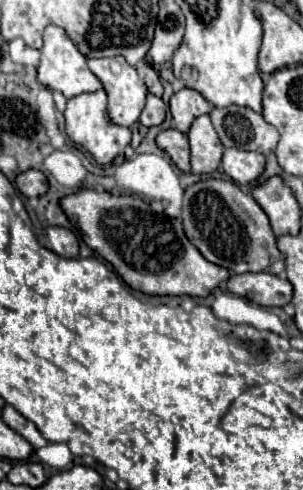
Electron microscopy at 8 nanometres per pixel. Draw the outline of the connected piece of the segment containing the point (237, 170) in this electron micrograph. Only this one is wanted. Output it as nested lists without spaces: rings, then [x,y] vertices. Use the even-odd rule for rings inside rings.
[[[226,148],[222,156],[222,170],[240,186],[252,184],[264,174],[266,158],[260,152],[246,152],[240,148]]]

